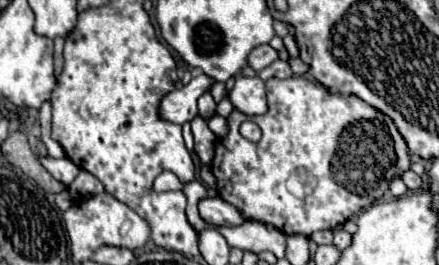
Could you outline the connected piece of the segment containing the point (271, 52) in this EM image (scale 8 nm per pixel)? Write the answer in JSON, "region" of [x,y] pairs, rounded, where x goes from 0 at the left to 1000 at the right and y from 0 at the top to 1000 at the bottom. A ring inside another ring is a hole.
{"region":[[[590,170],[585,185],[576,185],[576,200],[567,200],[563,238],[590,275],[595,260],[613,253],[626,223],[631,223],[631,192],[617,170]]]}

